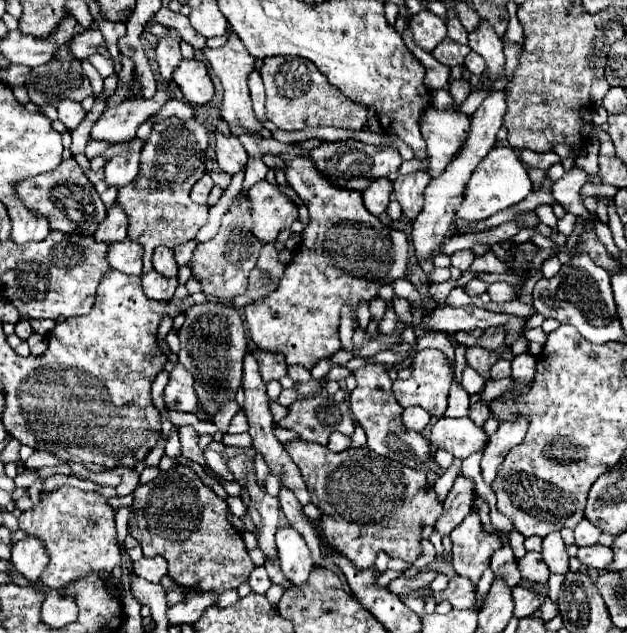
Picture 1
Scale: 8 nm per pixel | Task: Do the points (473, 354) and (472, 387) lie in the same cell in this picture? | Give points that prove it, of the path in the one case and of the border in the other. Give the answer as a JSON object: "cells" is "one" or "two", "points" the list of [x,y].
{"cells":"two","points":[[467,362],[473,368],[477,368],[477,370],[479,370],[480,372],[480,375],[483,375],[483,378],[487,380]]}

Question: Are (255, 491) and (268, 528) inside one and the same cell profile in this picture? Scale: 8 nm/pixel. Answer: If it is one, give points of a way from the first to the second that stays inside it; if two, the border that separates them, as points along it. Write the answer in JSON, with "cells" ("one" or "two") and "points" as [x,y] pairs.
{"cells":"one","points":[[269,527]]}

